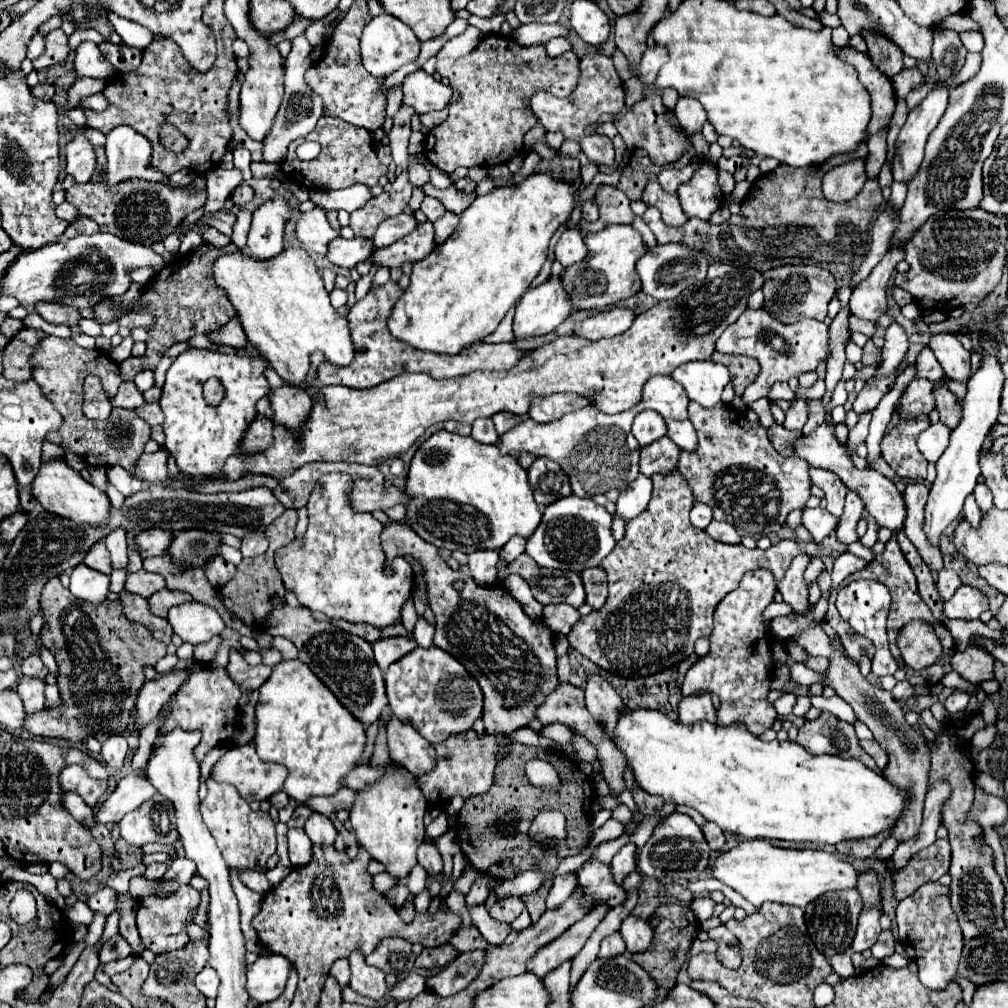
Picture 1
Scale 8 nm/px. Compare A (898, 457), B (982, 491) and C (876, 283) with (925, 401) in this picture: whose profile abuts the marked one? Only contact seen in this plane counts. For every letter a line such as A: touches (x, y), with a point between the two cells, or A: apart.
A: touches (914, 417)
B: apart
C: apart

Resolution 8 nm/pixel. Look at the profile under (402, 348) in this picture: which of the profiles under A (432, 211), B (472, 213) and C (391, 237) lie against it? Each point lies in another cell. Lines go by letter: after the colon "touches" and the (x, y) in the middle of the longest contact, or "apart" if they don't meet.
A: apart
B: touches (414, 346)
C: apart

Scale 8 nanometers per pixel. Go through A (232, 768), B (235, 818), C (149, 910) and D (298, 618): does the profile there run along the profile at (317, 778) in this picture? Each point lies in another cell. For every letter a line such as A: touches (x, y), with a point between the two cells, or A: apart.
A: touches (273, 762)
B: apart
C: apart
D: touches (331, 692)

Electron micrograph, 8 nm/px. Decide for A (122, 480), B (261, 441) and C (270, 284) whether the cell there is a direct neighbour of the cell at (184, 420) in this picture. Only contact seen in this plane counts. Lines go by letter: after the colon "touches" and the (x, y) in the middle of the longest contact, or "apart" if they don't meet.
A: apart
B: touches (245, 431)
C: touches (263, 358)

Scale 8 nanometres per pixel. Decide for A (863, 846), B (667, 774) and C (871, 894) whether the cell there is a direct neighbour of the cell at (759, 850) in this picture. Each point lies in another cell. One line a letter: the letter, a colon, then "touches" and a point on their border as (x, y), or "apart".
A: touches (842, 856)
B: touches (754, 838)
C: touches (856, 880)

